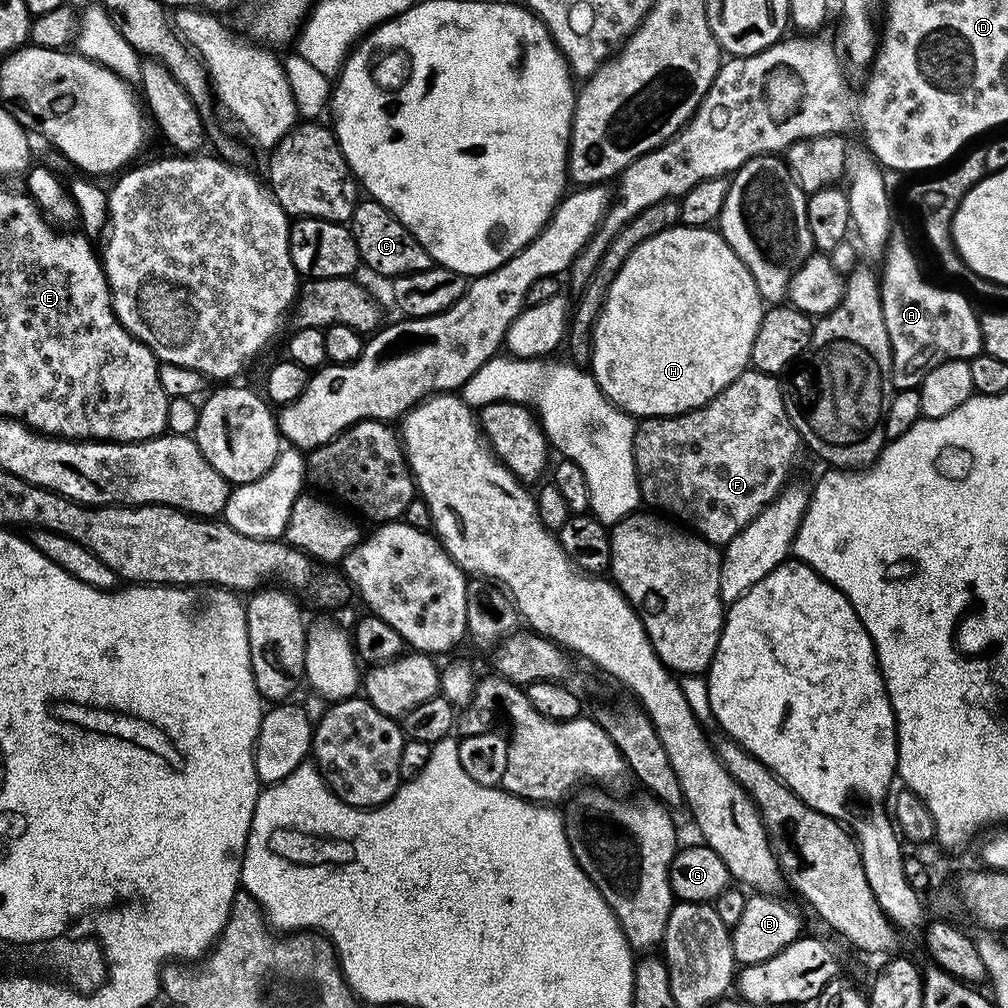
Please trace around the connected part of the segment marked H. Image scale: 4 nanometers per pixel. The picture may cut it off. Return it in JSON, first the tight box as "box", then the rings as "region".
{"box":[590,226,765,418],"region":[[[677,226],[667,228],[662,230],[662,234],[654,234],[650,238],[646,238],[646,242],[638,245],[622,262],[614,282],[610,282],[600,317],[596,320],[596,327],[592,334],[590,373],[605,398],[633,418],[677,416],[683,412],[701,408],[722,390],[726,390],[726,386],[730,386],[730,382],[734,382],[734,378],[738,378],[738,374],[742,374],[749,367],[754,346],[754,334],[758,334],[758,326],[764,317],[765,307],[765,301],[761,300],[758,290],[754,286],[754,278],[750,278],[746,266],[737,258],[734,250],[730,250],[730,246],[719,231],[713,230],[711,227]]]}

